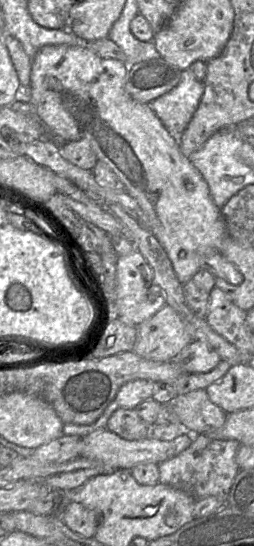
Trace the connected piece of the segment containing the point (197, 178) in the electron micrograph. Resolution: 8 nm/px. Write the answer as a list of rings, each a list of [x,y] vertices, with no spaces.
[[[86,44],[44,46],[31,62],[30,103],[51,138],[64,143],[79,140],[90,143],[97,159],[110,167],[143,210],[148,230],[165,250],[178,280],[184,285],[204,268],[205,258],[220,249],[226,233],[225,222],[202,174],[180,151],[179,137],[167,131],[149,104],[137,102],[126,93],[128,70],[127,63],[102,58]]]

